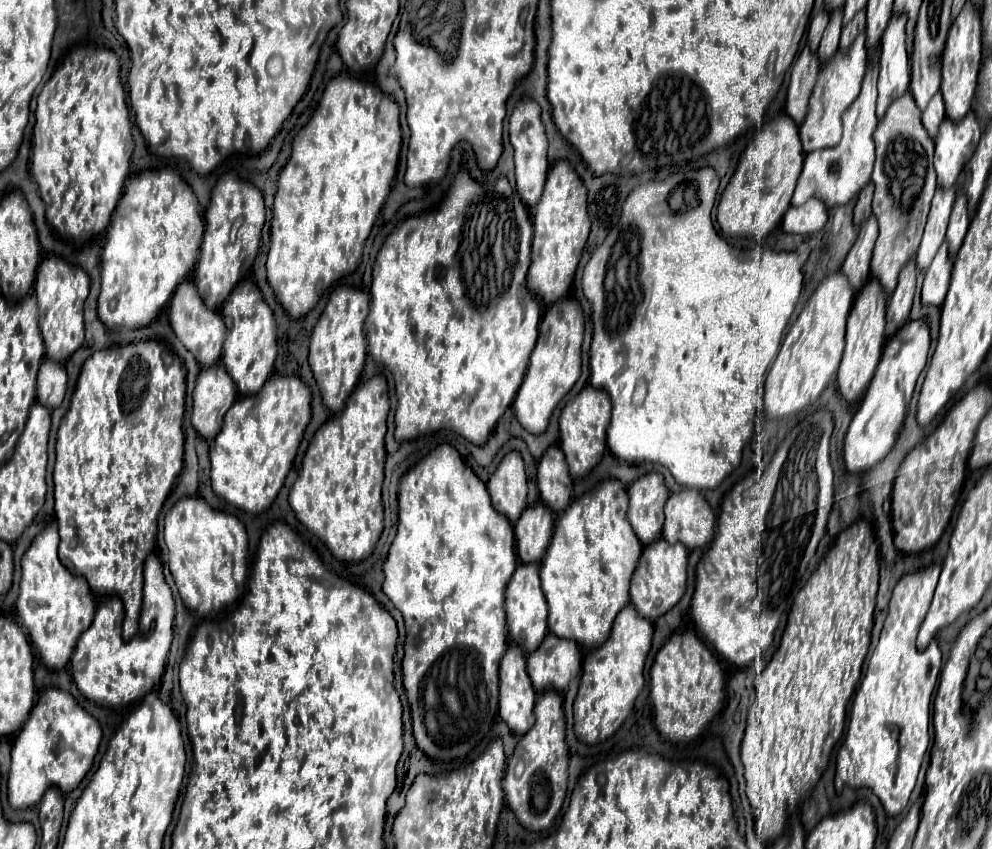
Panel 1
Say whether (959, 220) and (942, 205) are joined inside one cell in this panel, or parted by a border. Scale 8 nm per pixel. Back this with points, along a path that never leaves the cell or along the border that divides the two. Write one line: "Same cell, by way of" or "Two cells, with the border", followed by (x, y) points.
Two cells, with the border (945, 241), (949, 219), (953, 210), (953, 205), (955, 204), (955, 199), (957, 198), (957, 193)

